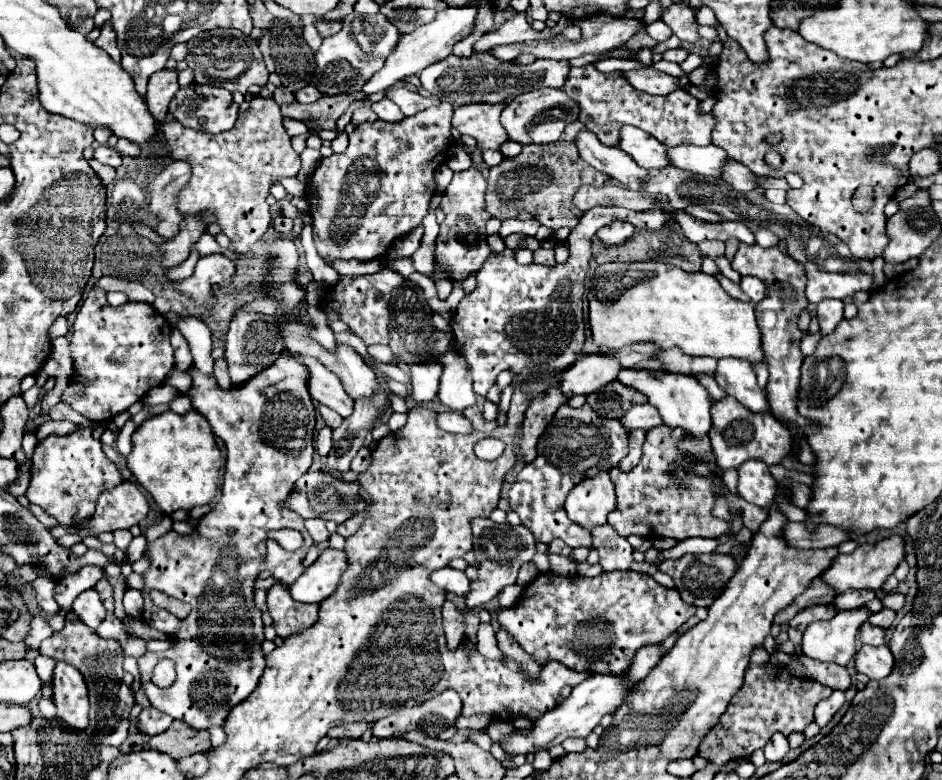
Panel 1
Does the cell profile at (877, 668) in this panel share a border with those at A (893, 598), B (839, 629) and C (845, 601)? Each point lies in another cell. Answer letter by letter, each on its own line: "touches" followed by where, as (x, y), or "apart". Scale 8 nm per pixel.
A: apart
B: touches (855, 653)
C: apart

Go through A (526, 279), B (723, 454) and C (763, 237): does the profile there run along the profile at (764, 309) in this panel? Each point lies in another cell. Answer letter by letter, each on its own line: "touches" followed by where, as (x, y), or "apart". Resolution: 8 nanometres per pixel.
A: touches (748, 243)
B: touches (775, 416)
C: touches (768, 247)

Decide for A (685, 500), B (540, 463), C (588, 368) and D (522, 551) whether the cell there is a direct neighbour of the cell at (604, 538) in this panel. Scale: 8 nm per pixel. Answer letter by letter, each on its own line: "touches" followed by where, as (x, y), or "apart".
A: touches (616, 531)
B: touches (591, 537)
C: apart
D: apart

